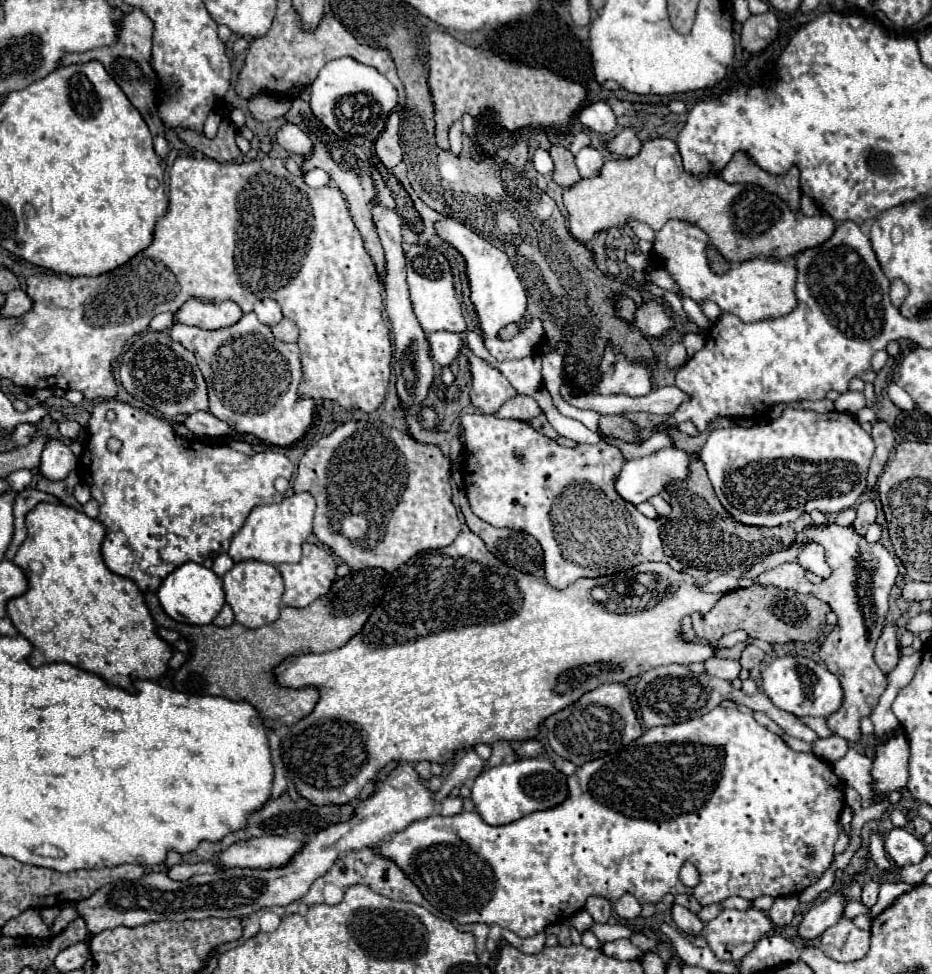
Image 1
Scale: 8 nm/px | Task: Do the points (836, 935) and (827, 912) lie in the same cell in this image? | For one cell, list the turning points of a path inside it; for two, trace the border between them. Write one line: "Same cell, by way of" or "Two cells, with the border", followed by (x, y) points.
Two cells, with the border (815, 944), (827, 928), (837, 924), (843, 917)

